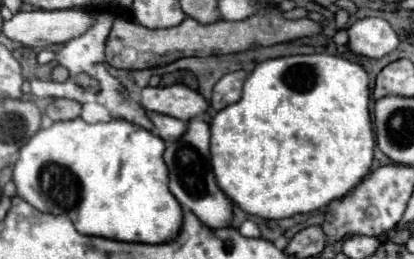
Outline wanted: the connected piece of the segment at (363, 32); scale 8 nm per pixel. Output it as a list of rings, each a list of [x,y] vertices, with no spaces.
[[[366,17],[348,27],[348,47],[356,55],[380,59],[398,47],[398,35],[388,21]]]

